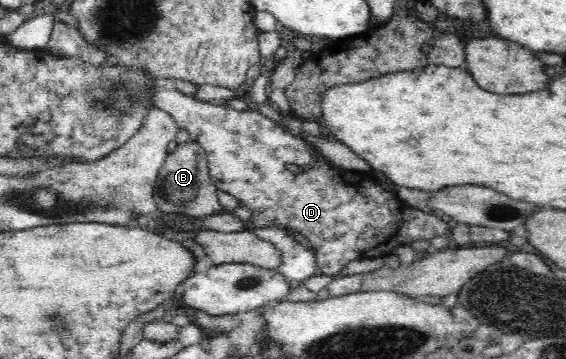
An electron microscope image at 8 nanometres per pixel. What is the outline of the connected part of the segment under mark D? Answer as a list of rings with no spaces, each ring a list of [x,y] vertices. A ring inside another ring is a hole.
[[[154,83],[149,88],[151,88],[151,97],[149,97],[149,100],[151,100],[151,107],[159,108],[169,113],[171,117],[174,117],[178,127],[181,129],[187,129],[192,141],[198,143],[207,152],[211,180],[213,180],[213,184],[215,184],[217,189],[231,193],[233,197],[237,197],[237,199],[241,201],[242,205],[247,205],[247,207],[253,211],[252,219],[249,220],[250,227],[263,227],[263,225],[267,225],[269,221],[276,221],[276,223],[278,223],[278,225],[283,229],[286,229],[287,232],[293,231],[293,229],[299,231],[303,237],[308,239],[311,247],[316,253],[316,265],[318,266],[319,273],[335,275],[335,273],[339,273],[339,271],[341,271],[349,261],[366,257],[376,258],[378,256],[389,255],[389,253],[394,253],[400,245],[410,245],[410,243],[415,241],[415,239],[428,240],[431,239],[431,237],[437,237],[437,235],[445,235],[447,229],[449,229],[447,223],[443,222],[441,218],[439,218],[439,215],[436,215],[435,213],[425,213],[418,208],[413,208],[407,203],[402,202],[397,197],[397,194],[393,192],[393,189],[389,188],[385,183],[379,183],[366,172],[343,170],[331,166],[331,164],[313,164],[311,151],[307,148],[307,145],[303,140],[301,140],[301,138],[297,138],[297,136],[285,132],[281,127],[279,127],[279,125],[276,125],[272,120],[269,120],[269,118],[265,117],[265,115],[259,113],[255,109],[251,108],[246,111],[239,111],[231,109],[227,105],[221,106],[220,103],[201,102],[193,96],[179,92],[179,90],[159,88],[155,86]],[[297,165],[302,165],[306,170],[300,174],[295,173],[292,167]]]

